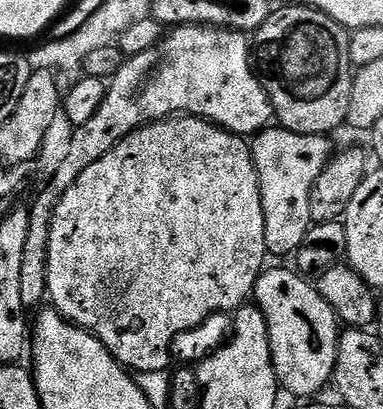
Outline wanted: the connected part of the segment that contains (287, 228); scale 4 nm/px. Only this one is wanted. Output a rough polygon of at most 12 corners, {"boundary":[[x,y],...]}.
{"boundary":[[268,126],[250,141],[272,257],[304,247],[327,136]]}

